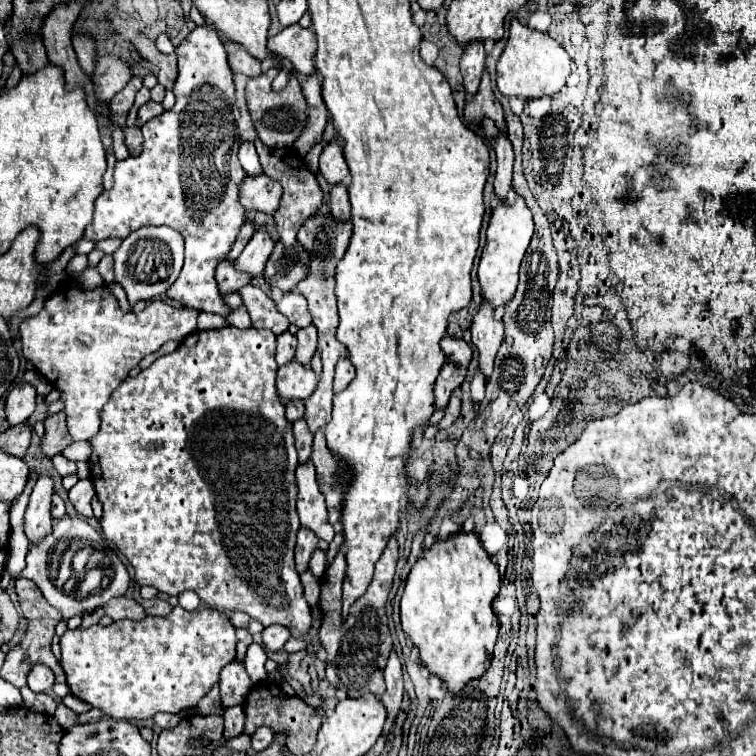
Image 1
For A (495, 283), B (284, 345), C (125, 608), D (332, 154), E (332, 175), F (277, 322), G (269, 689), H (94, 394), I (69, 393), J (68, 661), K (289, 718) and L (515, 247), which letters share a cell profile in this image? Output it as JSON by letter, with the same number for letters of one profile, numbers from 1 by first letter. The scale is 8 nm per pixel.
{"A":1,"B":2,"C":3,"D":4,"E":4,"F":5,"G":6,"H":7,"I":7,"J":8,"K":6,"L":1}

